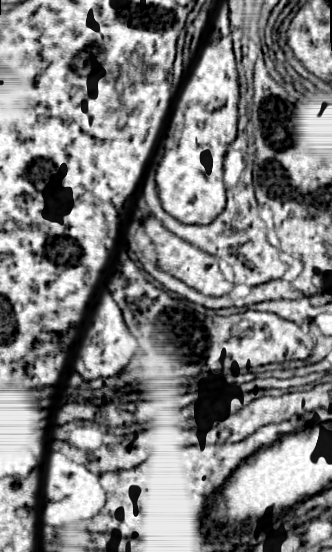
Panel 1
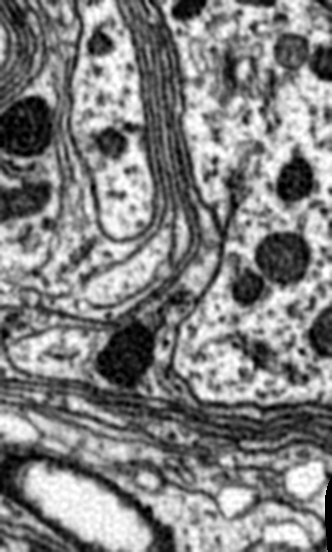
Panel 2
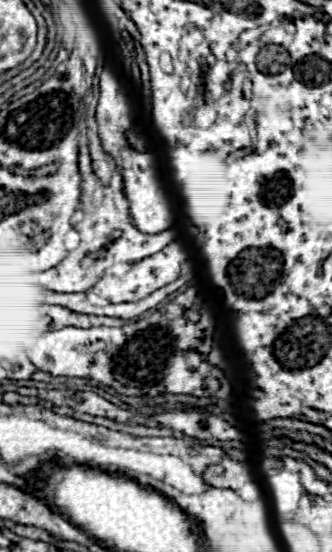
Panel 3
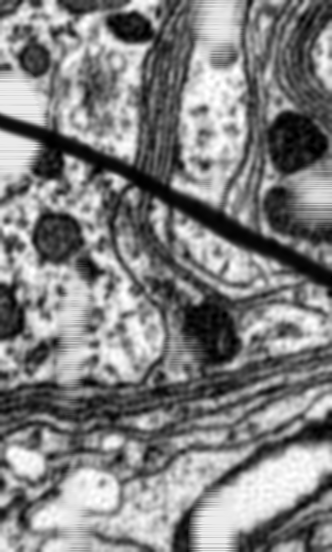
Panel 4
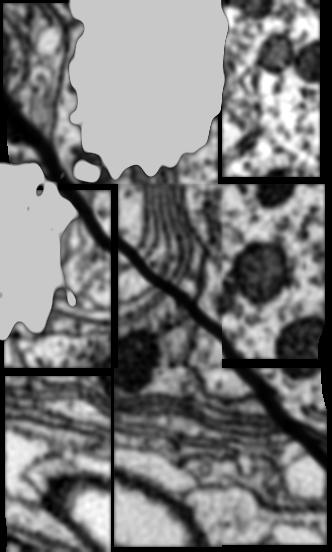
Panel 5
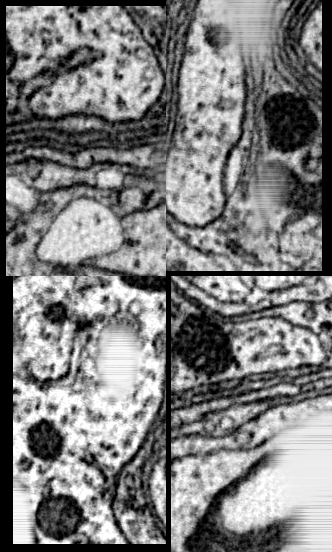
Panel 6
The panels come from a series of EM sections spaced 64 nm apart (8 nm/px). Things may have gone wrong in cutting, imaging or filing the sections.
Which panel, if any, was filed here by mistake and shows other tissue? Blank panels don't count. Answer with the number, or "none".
none

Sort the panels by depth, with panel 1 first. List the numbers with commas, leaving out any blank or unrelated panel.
1, 6, 4, 2, 3, 5

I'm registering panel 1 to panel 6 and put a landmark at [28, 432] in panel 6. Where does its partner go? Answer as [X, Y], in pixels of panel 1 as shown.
[27, 169]

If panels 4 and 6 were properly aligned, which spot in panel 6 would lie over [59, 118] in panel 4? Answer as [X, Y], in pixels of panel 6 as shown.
[82, 367]

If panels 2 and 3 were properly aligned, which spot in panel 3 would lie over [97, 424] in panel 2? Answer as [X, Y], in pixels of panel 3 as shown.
[115, 418]

